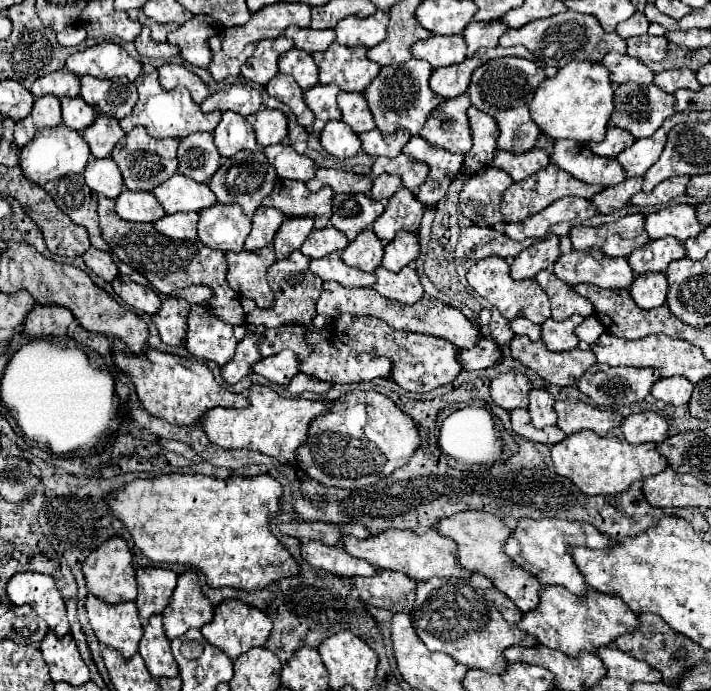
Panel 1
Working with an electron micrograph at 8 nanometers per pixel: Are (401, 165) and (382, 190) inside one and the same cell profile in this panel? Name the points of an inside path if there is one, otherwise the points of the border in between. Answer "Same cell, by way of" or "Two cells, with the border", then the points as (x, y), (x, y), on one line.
Two cells, with the border (372, 178), (378, 177), (383, 173), (388, 173), (389, 175), (396, 175), (401, 177), (402, 186)

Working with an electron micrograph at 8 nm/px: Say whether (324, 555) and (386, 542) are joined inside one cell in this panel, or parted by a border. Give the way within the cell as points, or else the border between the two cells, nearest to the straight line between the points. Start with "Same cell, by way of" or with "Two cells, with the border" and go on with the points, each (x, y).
Two cells, with the border (341, 545), (353, 557), (356, 557), (357, 559), (364, 559), (365, 561), (371, 563), (371, 565), (374, 565), (378, 570), (380, 570)

